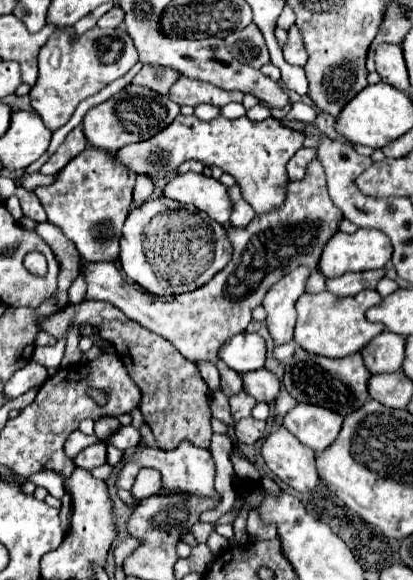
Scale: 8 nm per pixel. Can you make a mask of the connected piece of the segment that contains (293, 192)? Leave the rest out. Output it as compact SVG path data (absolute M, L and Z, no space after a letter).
M313 159L307 169L307 181L287 185L285 205L267 213L267 217L255 217L247 229L227 229L233 245L233 259L203 287L169 301L157 301L149 293L129 285L115 263L91 265L83 261L81 273L87 277L89 285L85 299L107 301L121 309L129 319L171 341L191 363L215 361L219 349L233 335L247 329L253 319L251 311L263 303L269 287L285 275L285 269L291 269L293 265L317 267L321 251L327 239L339 231L341 219L343 213L333 205L327 193L323 165L319 165L319 159Z

